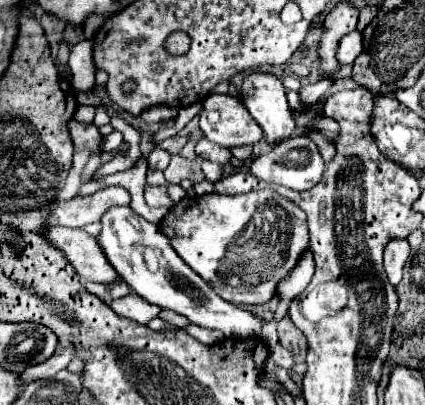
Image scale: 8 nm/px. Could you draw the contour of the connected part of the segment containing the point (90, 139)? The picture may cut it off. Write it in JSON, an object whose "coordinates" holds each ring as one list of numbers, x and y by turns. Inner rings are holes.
{"coordinates":[[69,120,69,134,71,134,75,150,89,148,89,150,97,152,101,134,95,124,79,124,77,120]]}

